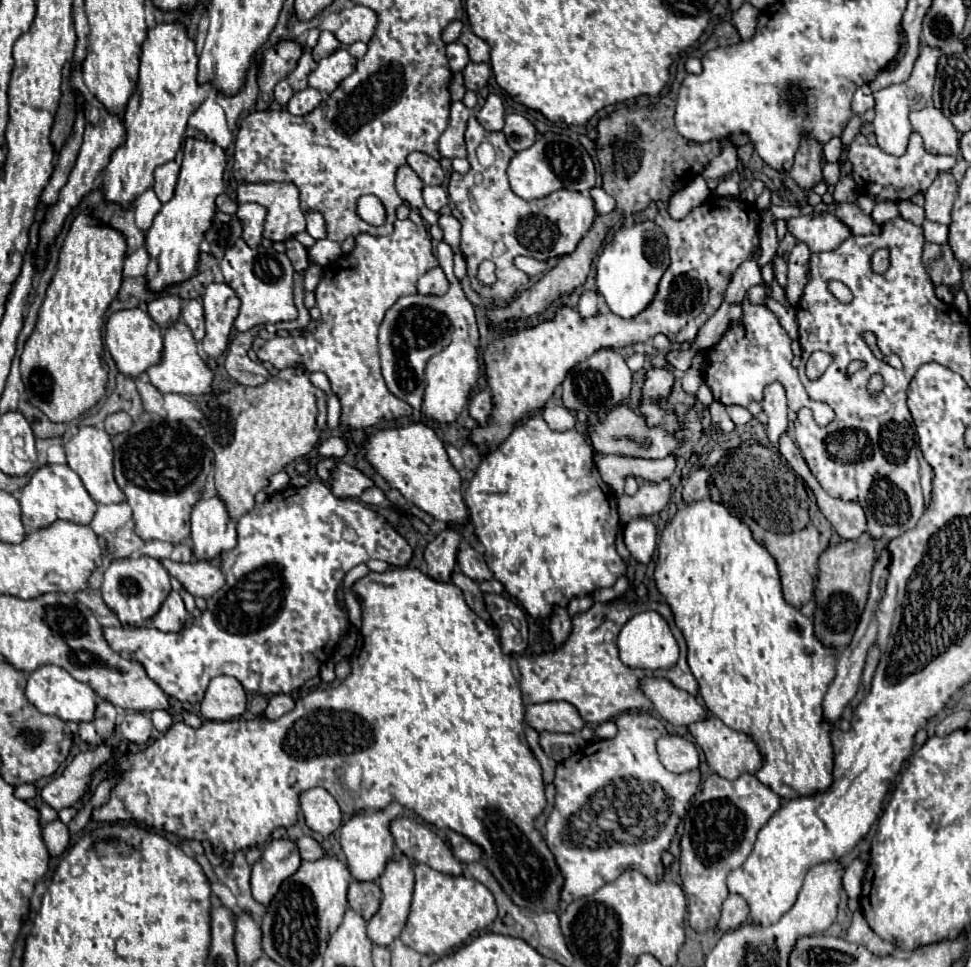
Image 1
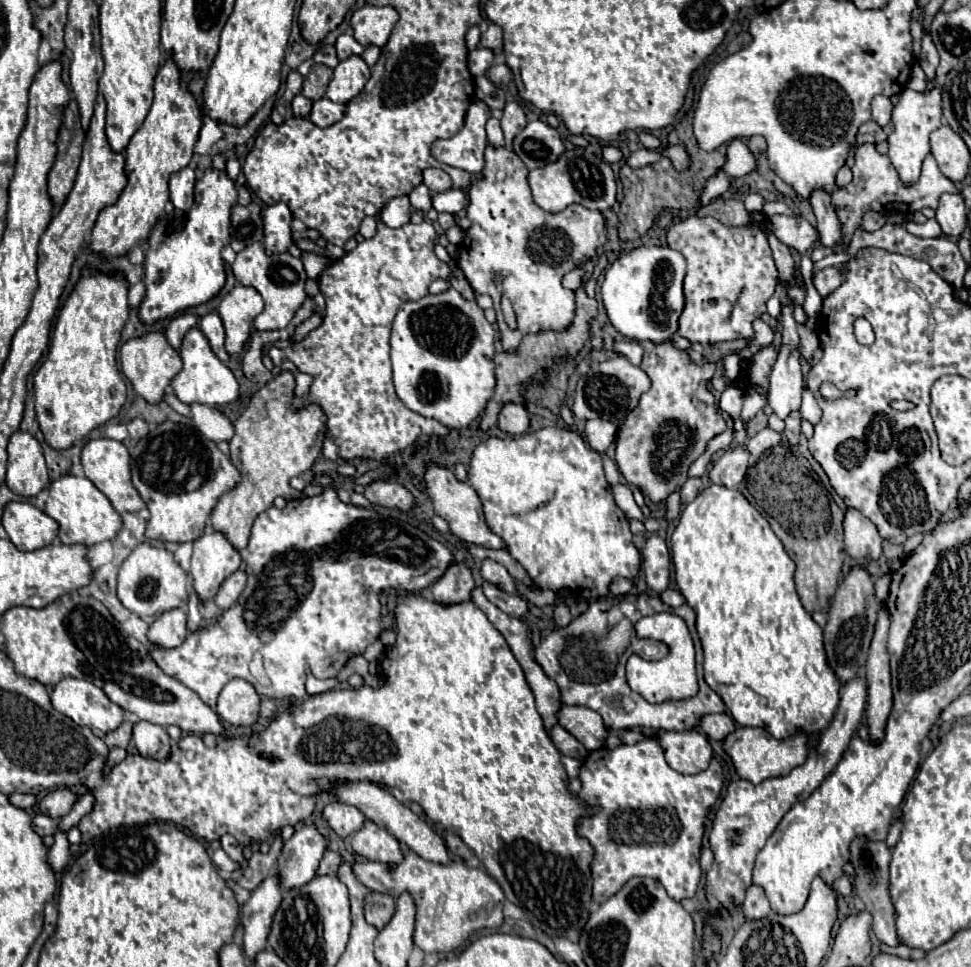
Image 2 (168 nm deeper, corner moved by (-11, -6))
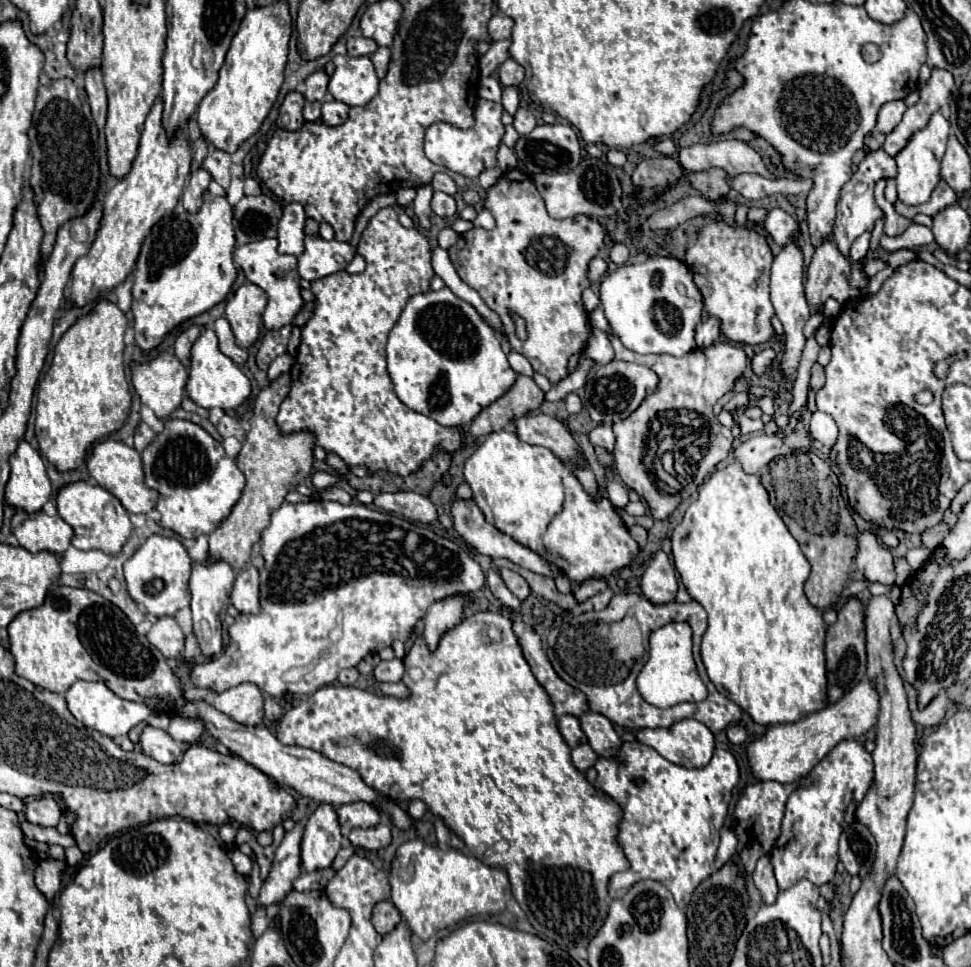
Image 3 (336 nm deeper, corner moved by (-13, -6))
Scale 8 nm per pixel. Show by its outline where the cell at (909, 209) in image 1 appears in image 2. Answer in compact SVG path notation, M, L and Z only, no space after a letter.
M928 219L926 223L914 223L914 221L908 221L906 229L916 235L916 237L940 237L942 235L942 229L938 225L936 219Z

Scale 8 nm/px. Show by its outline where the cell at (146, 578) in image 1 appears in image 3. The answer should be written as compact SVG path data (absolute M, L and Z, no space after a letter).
M152 535L138 547L138 551L124 563L124 577L128 583L130 597L136 603L142 603L148 613L156 617L174 615L178 609L190 605L190 589L188 579L192 571L192 559L188 557L186 547L174 539L164 535Z

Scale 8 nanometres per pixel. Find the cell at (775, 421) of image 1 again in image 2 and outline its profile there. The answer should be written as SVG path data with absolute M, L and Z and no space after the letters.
M792 307L782 309L782 351L778 353L778 361L770 371L770 391L768 405L780 419L786 419L792 411L800 409L802 395L802 371L798 363L798 331L796 321L792 317Z

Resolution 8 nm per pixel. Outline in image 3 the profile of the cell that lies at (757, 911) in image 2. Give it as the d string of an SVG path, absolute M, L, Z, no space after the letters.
M762 855L758 859L756 869L754 869L754 883L760 889L764 903L774 901L774 897L778 893L778 885L776 885L776 877L774 877L774 867L770 863L770 855Z

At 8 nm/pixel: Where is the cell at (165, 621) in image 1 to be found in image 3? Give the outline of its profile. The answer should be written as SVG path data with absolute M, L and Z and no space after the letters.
M160 617L148 631L148 641L166 659L176 659L184 651L184 633L174 617Z

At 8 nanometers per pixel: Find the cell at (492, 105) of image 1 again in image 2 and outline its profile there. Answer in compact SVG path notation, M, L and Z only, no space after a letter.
M506 103L506 107L502 109L502 119L500 119L500 127L506 139L506 145L512 145L514 135L518 135L526 125L526 117L524 111L520 109L518 103Z

